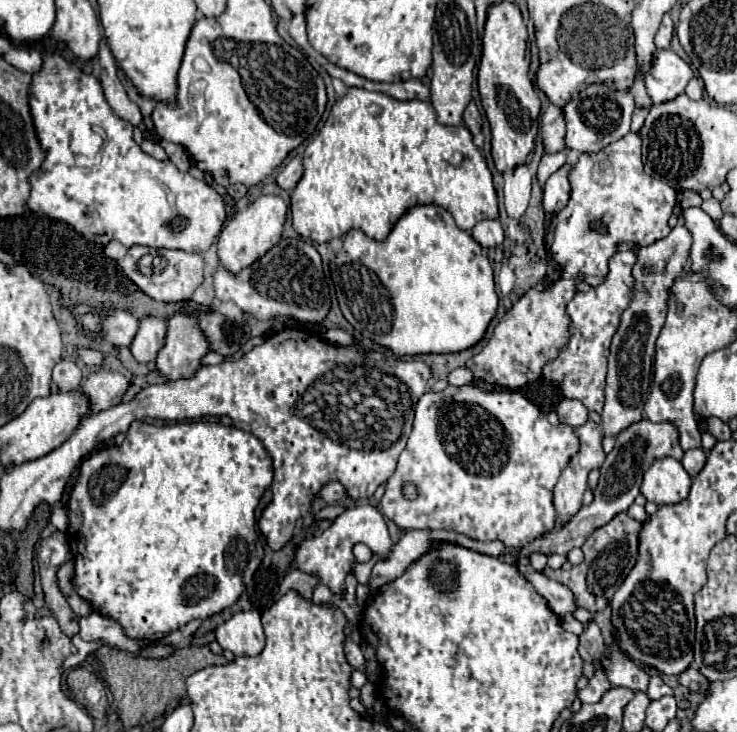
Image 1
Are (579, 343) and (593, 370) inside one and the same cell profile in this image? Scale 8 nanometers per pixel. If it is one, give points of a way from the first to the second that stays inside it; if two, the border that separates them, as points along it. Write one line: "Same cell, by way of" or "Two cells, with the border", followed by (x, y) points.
Same cell, by way of (592, 368)

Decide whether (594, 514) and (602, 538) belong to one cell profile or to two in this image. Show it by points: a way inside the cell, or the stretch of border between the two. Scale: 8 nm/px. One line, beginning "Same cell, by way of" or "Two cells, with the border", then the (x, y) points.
Two cells, with the border (581, 547), (594, 530), (604, 526), (604, 524), (608, 524), (620, 512), (626, 511)

